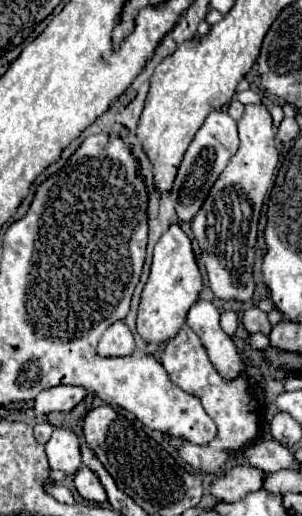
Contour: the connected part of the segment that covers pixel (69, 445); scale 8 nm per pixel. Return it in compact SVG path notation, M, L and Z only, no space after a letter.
M55 427L51 439L45 443L51 469L59 469L67 475L81 469L81 445L79 437L69 427Z

